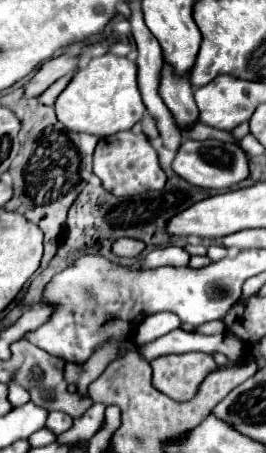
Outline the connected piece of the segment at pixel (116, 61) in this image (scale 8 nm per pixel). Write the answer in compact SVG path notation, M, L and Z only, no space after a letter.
M114 54L92 58L86 66L74 72L68 86L56 98L54 110L58 120L72 132L108 136L130 130L146 110L136 84L136 64Z

